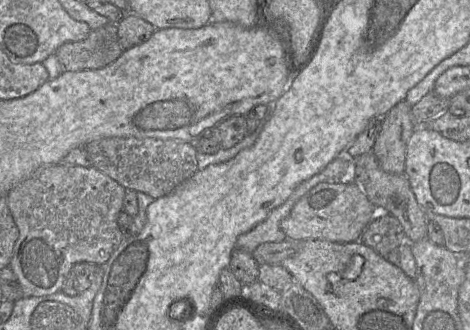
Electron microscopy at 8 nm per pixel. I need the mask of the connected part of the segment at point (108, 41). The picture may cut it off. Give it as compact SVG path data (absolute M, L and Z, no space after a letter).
M102 26L91 30L81 41L62 44L54 54L64 71L80 71L105 67L114 62L123 51L117 32L109 32Z

